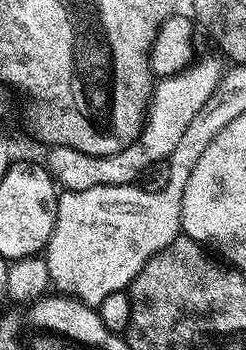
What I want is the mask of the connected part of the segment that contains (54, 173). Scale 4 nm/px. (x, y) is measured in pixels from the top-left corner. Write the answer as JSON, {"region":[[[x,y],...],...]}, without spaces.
{"region":[[[200,59],[188,65],[181,73],[161,78],[155,84],[142,134],[124,151],[116,155],[93,157],[84,155],[84,151],[72,151],[72,147],[56,145],[44,158],[46,170],[66,191],[88,191],[92,187],[101,185],[128,185],[137,182],[149,165],[157,161],[166,161],[170,153],[176,151],[176,143],[180,143],[180,135],[183,134],[184,127],[188,127],[188,123],[195,118],[196,111],[200,111],[200,107],[208,103],[212,91],[221,81],[224,65],[221,65],[223,64],[221,60],[218,61]]]}

